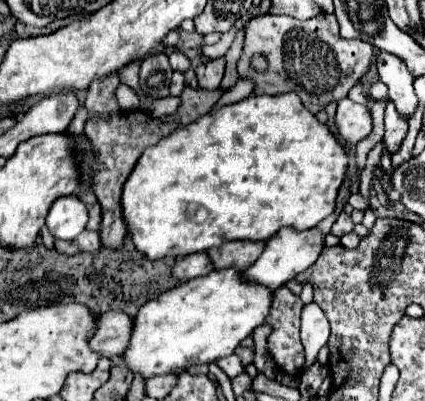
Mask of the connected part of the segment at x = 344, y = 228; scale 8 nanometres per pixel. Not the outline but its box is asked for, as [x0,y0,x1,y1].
[331,212,353,236]

